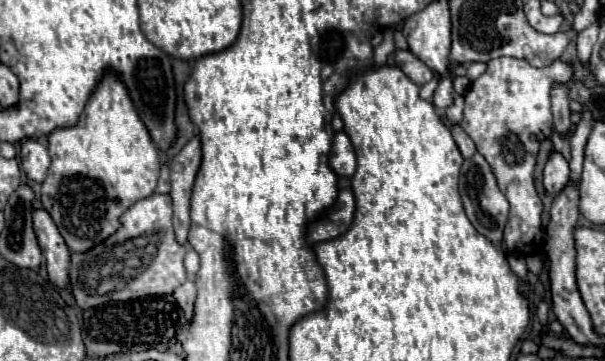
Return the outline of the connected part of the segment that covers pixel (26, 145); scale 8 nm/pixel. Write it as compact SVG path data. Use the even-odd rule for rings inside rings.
M35 139L23 141L21 153L19 153L19 161L21 161L21 169L25 171L25 175L31 181L43 183L43 179L47 175L47 169L51 165L51 159L49 159L47 149L41 143L37 143Z

